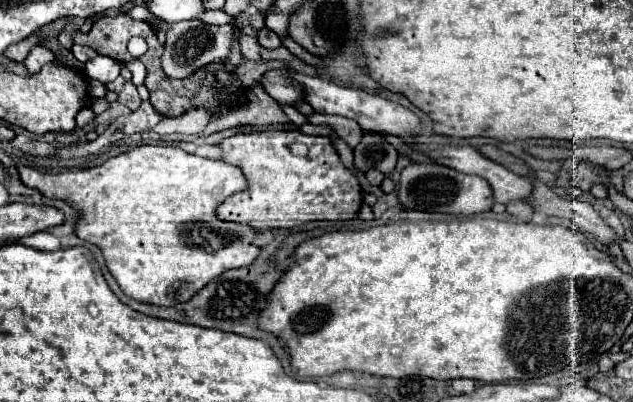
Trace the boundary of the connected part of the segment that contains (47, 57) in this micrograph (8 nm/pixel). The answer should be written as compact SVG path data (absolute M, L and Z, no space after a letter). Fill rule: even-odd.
M36 46L36 48L28 54L28 58L24 60L24 66L28 68L30 74L36 74L44 64L54 62L54 60L56 60L56 56L54 56L52 50L48 50L46 46Z

